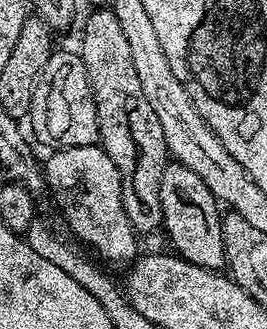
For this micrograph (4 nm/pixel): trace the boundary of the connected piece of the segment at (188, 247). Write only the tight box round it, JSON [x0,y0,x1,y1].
[160,161,226,272]

